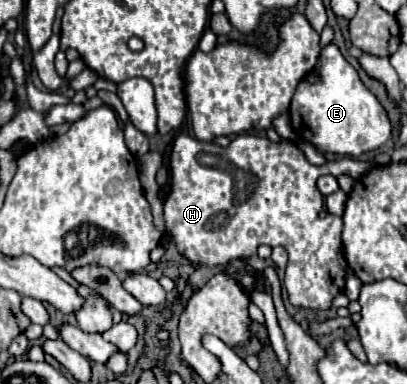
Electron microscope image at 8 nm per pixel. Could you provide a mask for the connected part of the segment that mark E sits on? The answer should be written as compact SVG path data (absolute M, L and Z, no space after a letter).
M328 44L320 52L318 72L322 80L316 84L300 82L290 104L290 120L294 132L312 142L324 154L342 153L346 156L362 156L368 150L378 150L390 140L390 120L376 96L360 82L358 72L344 60L338 46Z

